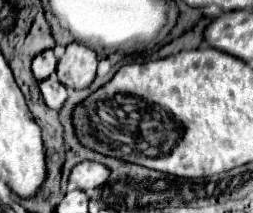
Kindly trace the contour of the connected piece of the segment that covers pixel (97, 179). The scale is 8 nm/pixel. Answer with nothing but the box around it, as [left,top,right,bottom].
[68,162,110,190]

